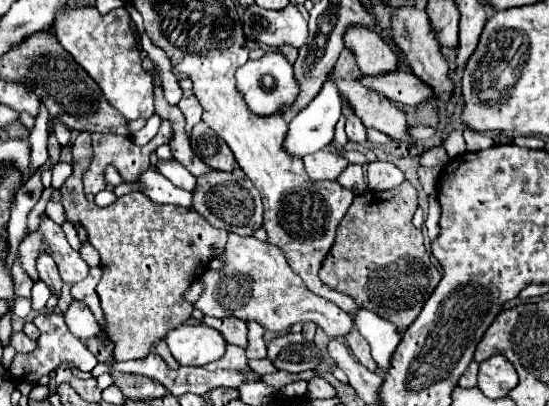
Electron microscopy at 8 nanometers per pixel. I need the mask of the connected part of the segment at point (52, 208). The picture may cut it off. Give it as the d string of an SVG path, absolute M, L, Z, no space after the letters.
M49 201L47 203L47 217L51 217L55 223L63 225L67 219L65 219L65 209L61 203L55 203L55 201Z

